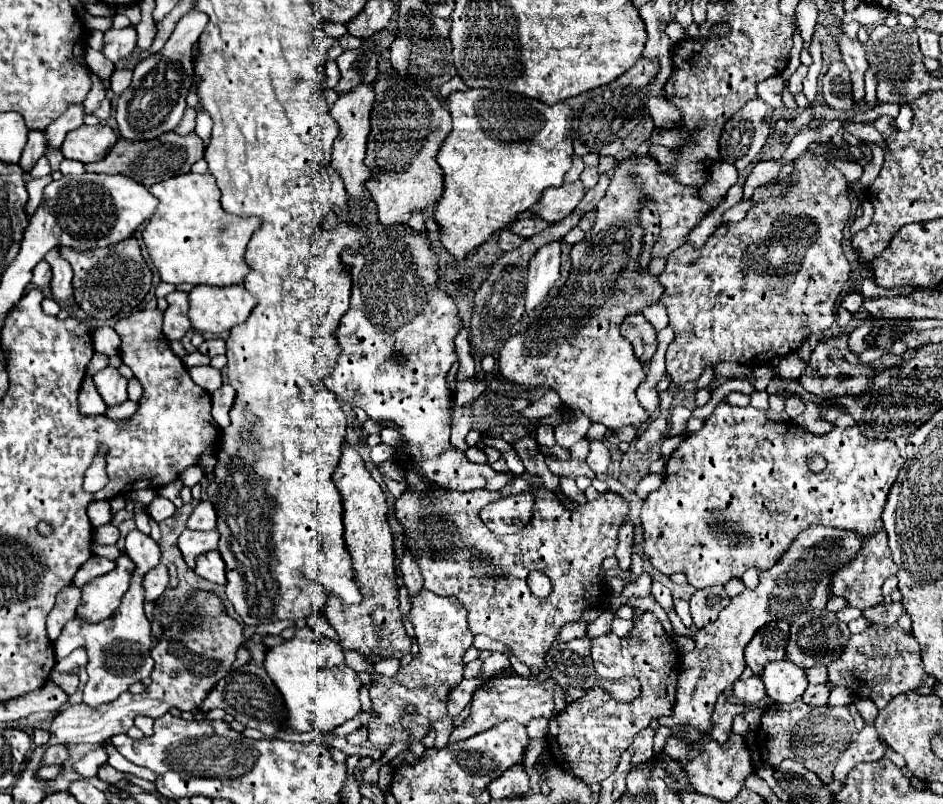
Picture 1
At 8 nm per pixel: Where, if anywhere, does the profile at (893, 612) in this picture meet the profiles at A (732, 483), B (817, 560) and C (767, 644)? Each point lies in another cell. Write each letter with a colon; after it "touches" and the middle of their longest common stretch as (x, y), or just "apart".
A: touches (871, 606)
B: apart
C: apart

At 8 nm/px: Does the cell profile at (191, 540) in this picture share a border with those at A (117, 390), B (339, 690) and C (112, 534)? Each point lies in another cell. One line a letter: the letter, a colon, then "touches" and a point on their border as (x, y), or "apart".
A: apart
B: apart
C: apart

